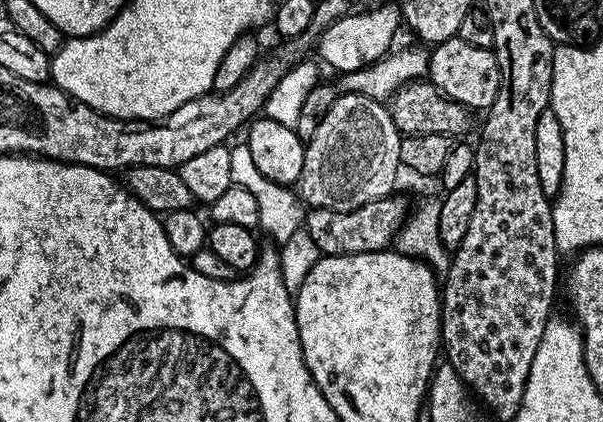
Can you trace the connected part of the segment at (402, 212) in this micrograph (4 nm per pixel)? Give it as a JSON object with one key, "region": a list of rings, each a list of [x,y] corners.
{"region":[[[393,193],[349,211],[311,208],[304,216],[303,228],[317,245],[321,256],[357,255],[391,248],[409,214],[407,201],[399,193]]]}

